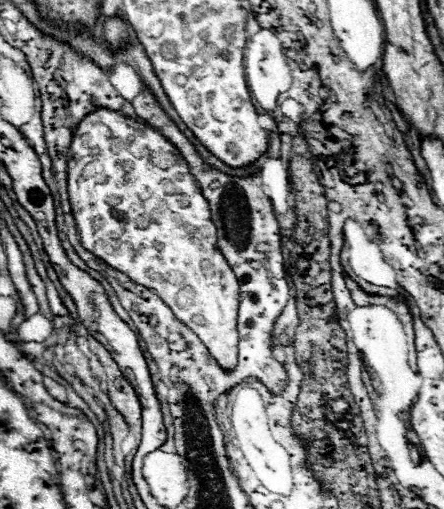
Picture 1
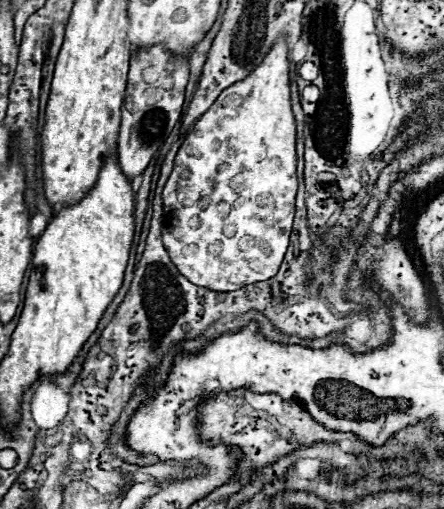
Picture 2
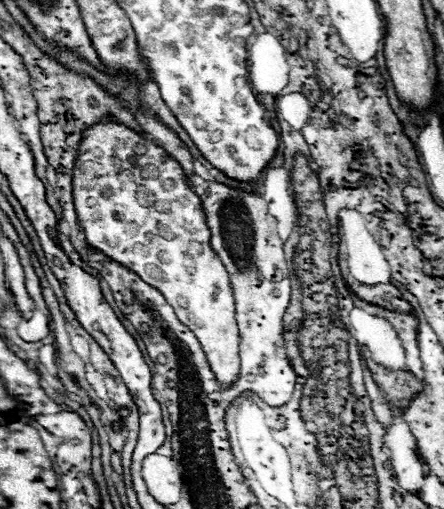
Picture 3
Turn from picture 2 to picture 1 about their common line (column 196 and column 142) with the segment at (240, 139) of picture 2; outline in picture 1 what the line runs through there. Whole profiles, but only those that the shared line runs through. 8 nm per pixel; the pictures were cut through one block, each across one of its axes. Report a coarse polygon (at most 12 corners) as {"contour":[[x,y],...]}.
{"contour":[[152,124],[76,126],[82,246],[152,288],[216,362],[240,284],[210,204]]}

